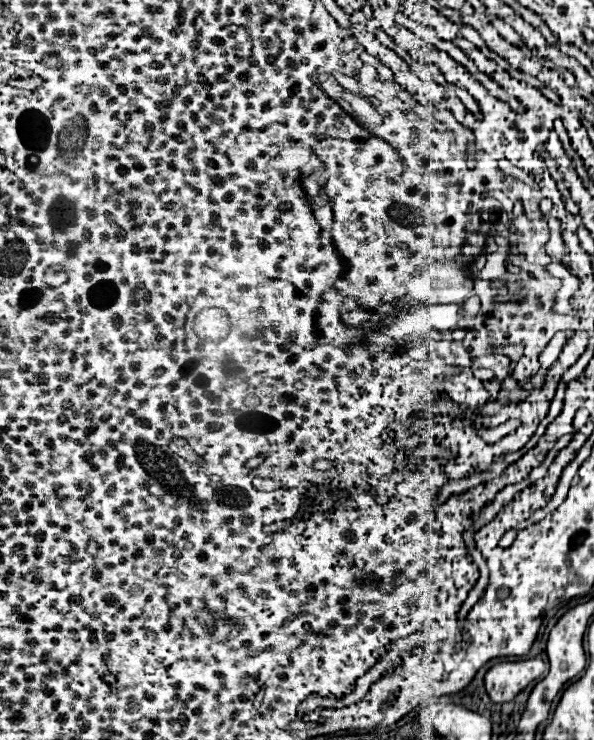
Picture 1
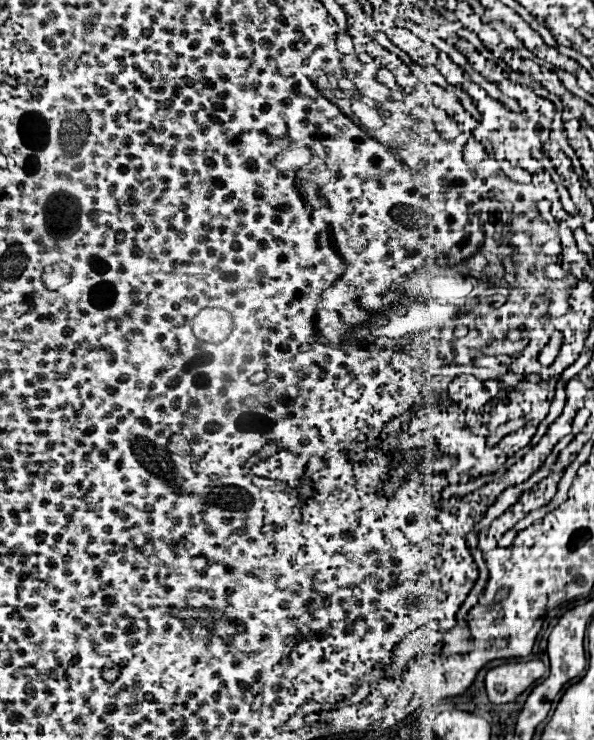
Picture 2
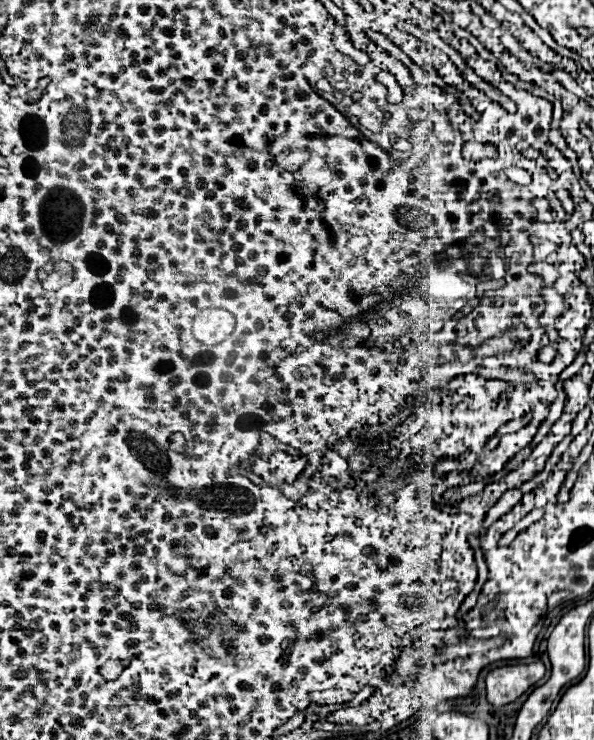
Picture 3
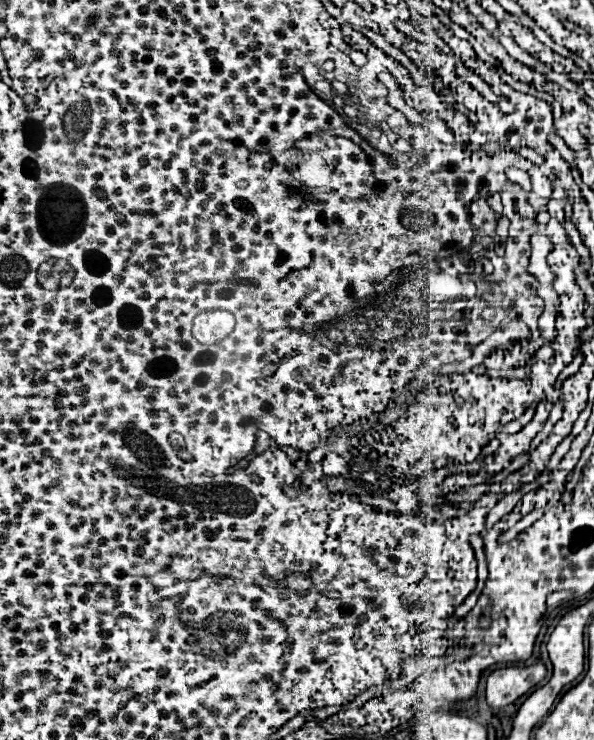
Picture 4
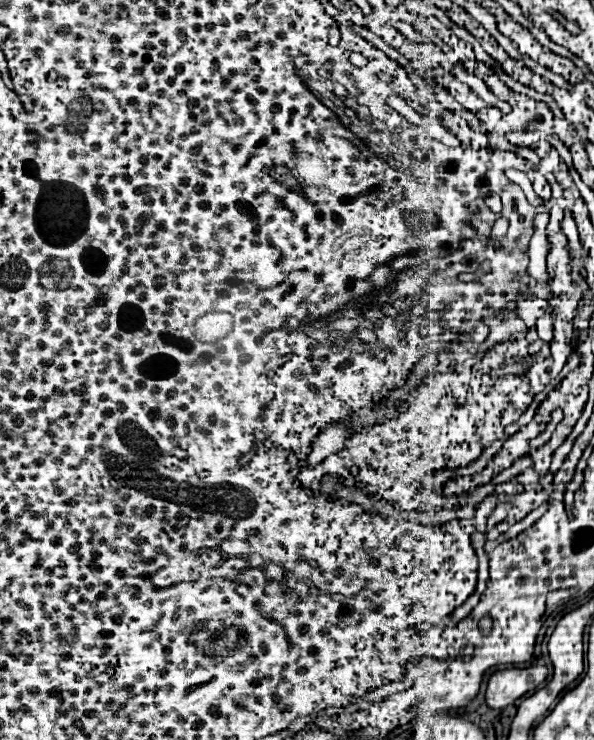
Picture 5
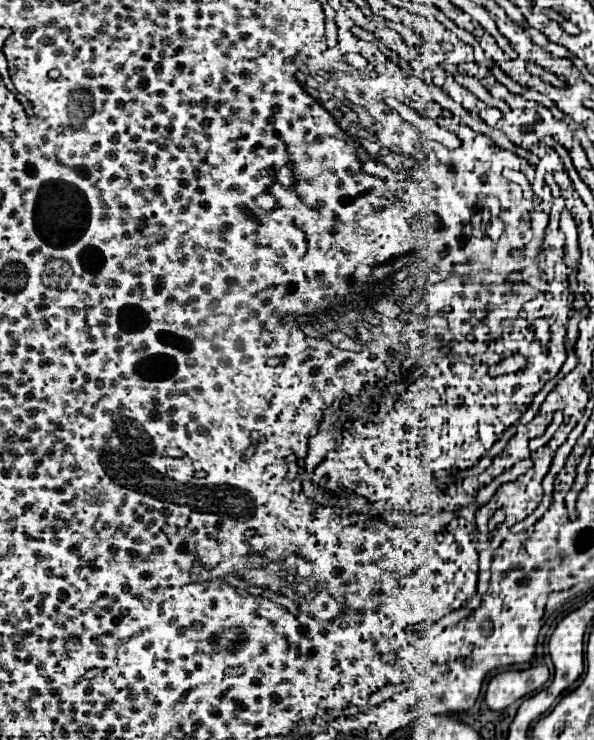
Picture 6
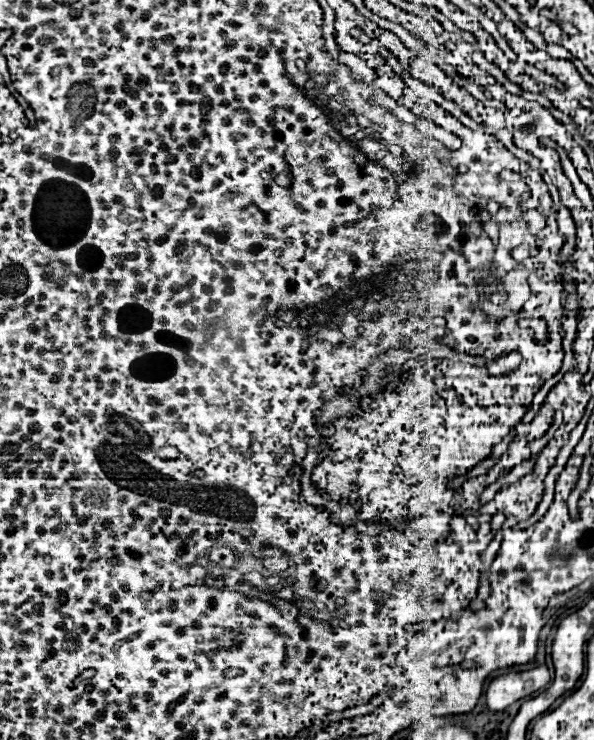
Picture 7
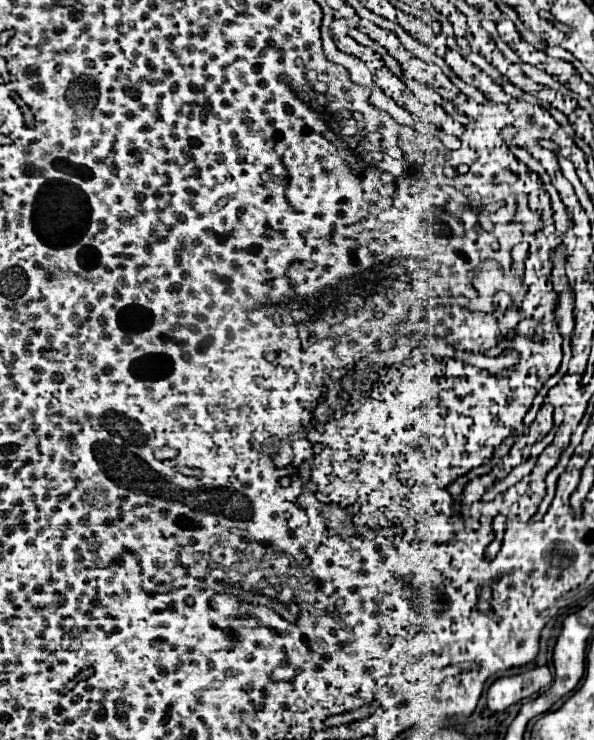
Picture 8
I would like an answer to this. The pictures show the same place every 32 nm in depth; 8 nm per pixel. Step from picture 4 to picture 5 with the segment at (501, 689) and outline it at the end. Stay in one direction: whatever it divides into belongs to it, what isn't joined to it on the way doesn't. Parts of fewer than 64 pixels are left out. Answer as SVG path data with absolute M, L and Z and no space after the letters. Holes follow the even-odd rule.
M532 666L524 670L502 670L490 676L486 690L486 704L494 710L506 708L530 690L536 690L548 678L546 666Z

